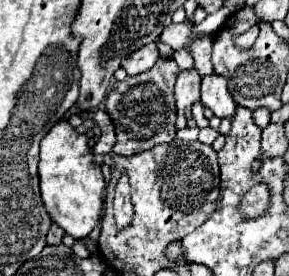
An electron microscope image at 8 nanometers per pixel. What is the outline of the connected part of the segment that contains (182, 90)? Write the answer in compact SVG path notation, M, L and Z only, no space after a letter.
M191 68L187 72L181 72L175 84L175 102L177 102L177 128L185 128L187 118L185 112L191 110L191 104L199 100L199 82L201 74Z

